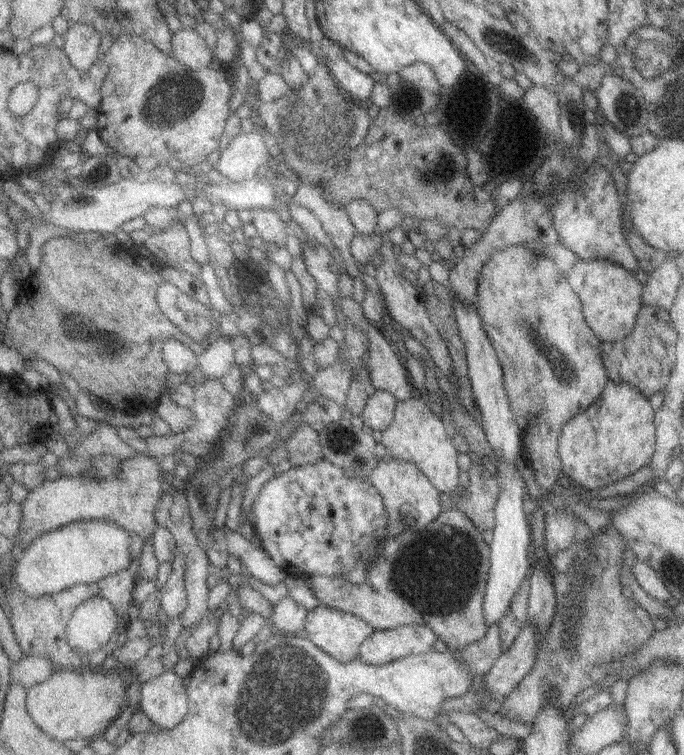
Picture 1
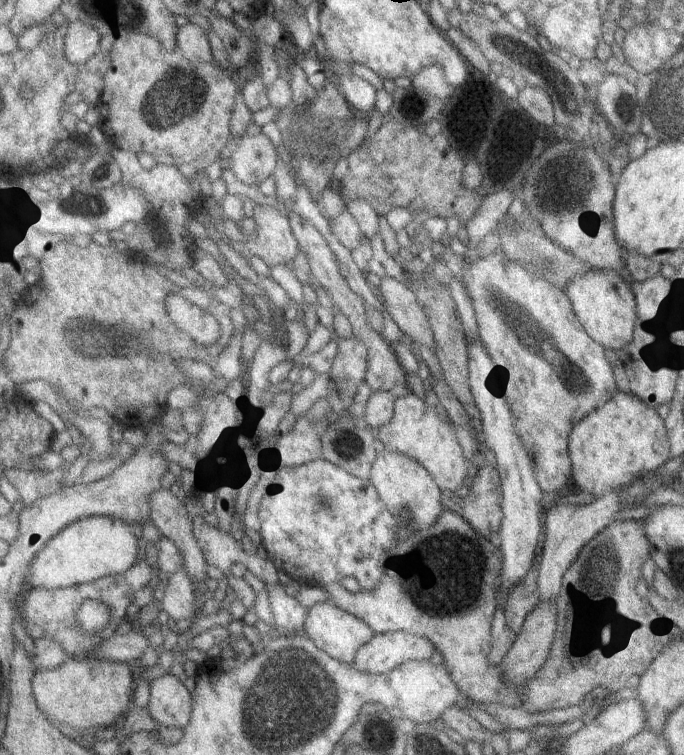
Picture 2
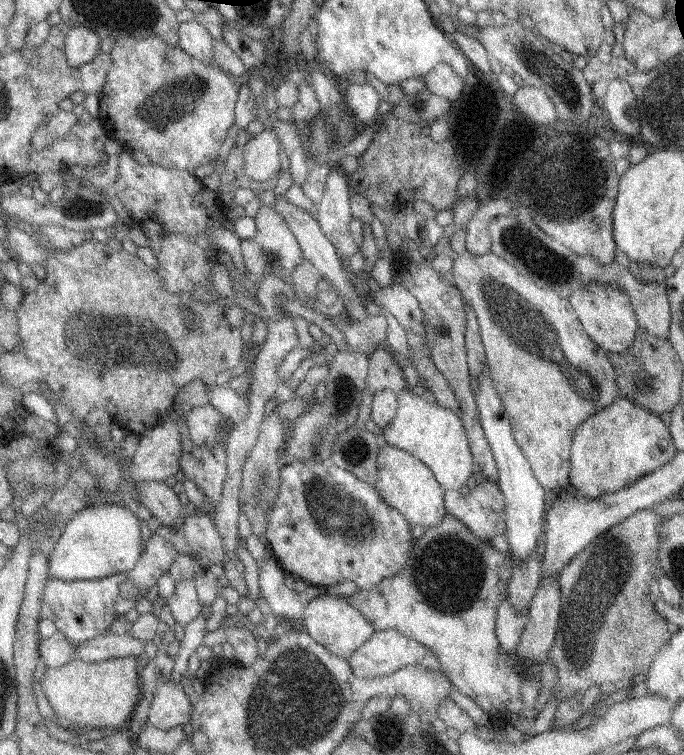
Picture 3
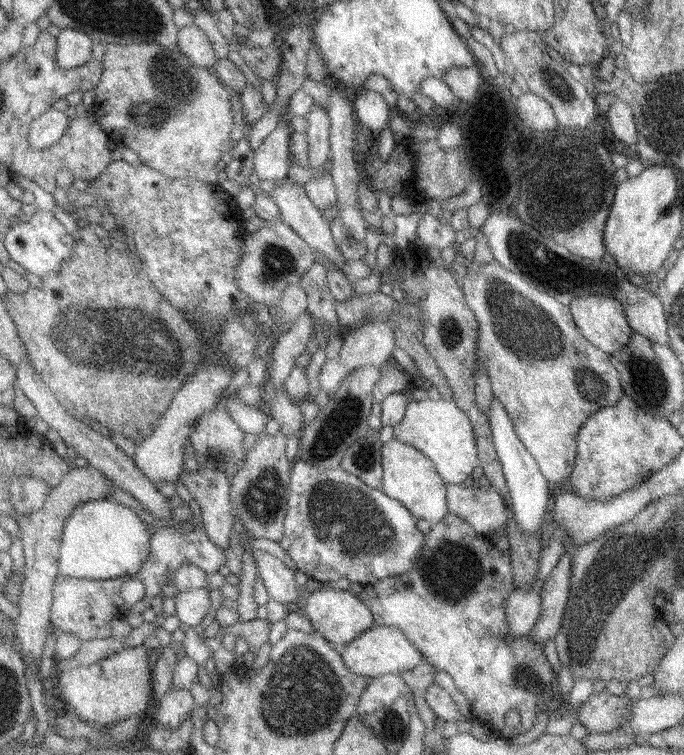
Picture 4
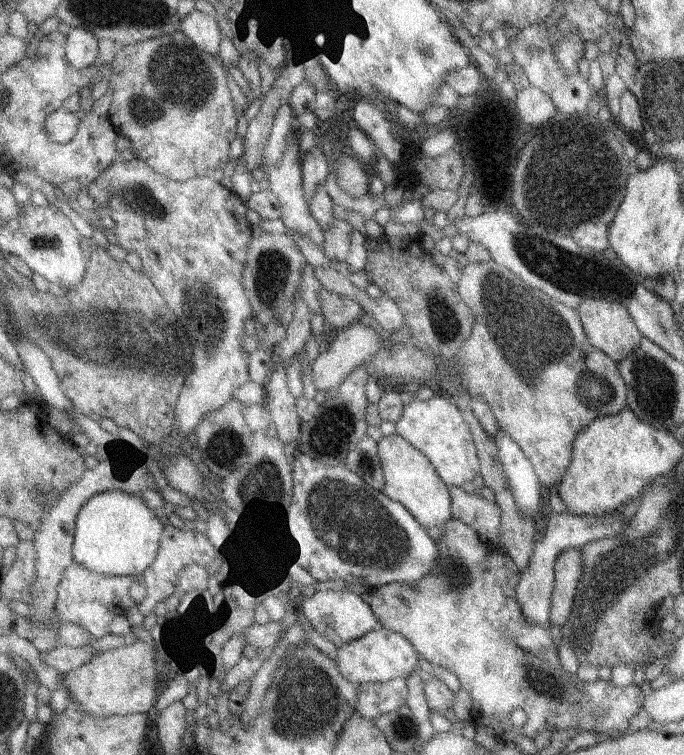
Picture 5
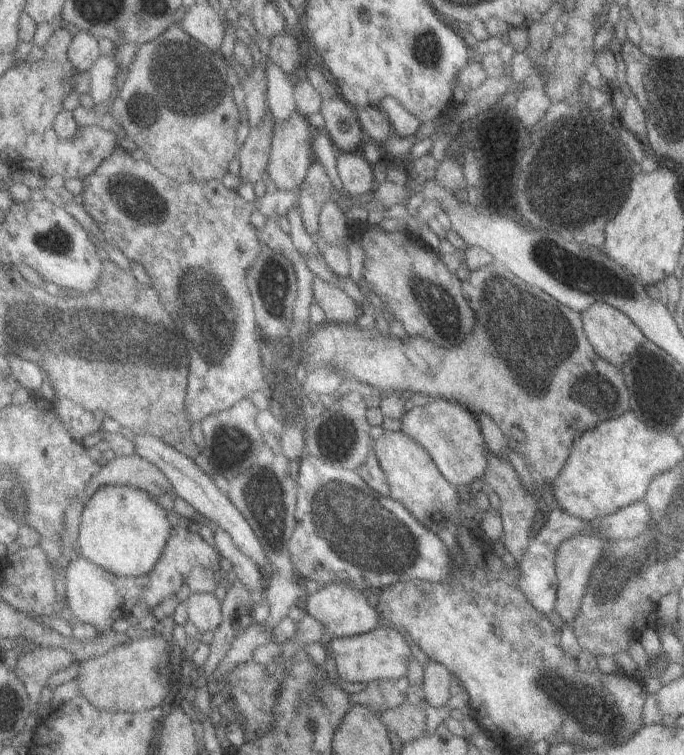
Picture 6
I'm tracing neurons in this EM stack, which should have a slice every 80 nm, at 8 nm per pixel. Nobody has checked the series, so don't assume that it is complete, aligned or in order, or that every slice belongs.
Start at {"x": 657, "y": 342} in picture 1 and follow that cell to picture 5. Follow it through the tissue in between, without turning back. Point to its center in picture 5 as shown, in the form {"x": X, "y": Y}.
{"x": 658, "y": 390}

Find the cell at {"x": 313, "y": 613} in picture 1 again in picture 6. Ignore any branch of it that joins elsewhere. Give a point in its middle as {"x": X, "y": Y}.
{"x": 345, "y": 611}

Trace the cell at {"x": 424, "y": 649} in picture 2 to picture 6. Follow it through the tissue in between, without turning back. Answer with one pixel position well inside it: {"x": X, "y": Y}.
{"x": 383, "y": 654}

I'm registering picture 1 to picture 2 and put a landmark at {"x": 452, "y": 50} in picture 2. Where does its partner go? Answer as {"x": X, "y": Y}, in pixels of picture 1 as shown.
{"x": 454, "y": 48}

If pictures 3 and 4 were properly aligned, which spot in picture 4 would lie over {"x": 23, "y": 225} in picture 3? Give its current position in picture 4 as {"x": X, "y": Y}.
{"x": 14, "y": 222}

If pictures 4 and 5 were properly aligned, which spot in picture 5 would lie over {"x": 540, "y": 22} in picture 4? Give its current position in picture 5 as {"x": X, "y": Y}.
{"x": 538, "y": 14}

